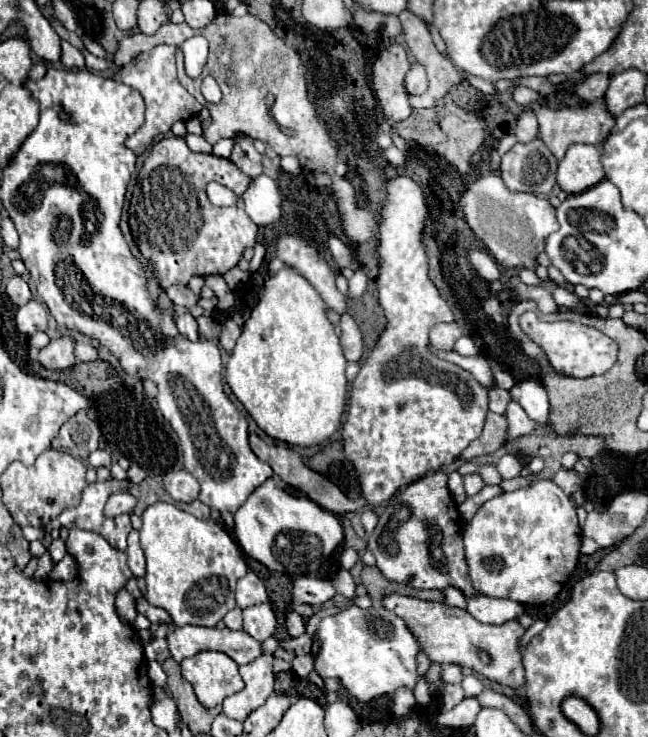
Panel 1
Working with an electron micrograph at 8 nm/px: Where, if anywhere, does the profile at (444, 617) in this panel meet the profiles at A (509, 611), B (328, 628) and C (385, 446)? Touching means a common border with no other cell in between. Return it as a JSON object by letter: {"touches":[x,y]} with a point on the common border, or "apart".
{"A":{"touches":[488,623]},"B":{"touches":[406,624]},"C":"apart"}

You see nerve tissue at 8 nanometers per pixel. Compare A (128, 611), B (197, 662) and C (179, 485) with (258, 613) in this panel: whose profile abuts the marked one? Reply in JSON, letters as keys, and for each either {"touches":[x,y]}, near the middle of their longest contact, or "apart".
{"A":"apart","B":"apart","C":"apart"}

